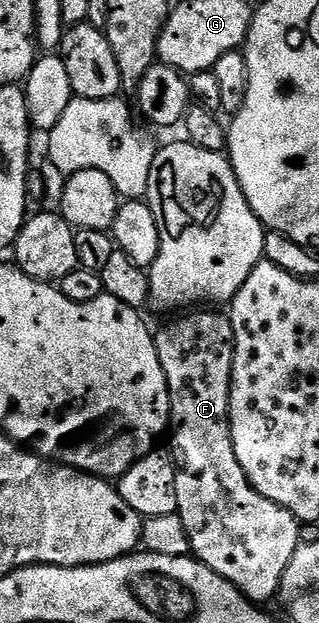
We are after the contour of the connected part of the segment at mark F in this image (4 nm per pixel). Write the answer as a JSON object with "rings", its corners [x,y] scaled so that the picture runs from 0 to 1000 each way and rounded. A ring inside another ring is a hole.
{"rings":[[[599,498],[552,506],[561,507],[552,514],[530,515],[502,533],[483,535],[492,568],[517,594],[536,640],[530,717],[549,734],[555,823],[589,859],[596,891],[743,941],[749,952],[790,970],[824,973],[834,963],[859,957],[865,961],[878,955],[893,915],[906,902],[918,902],[918,889],[944,872],[944,836],[906,825],[906,819],[868,812],[868,806],[843,806],[843,799],[818,795],[781,774],[768,754],[755,754],[755,742],[743,742],[718,677],[737,544],[721,506],[699,502],[696,507],[687,501],[696,499]]]}

